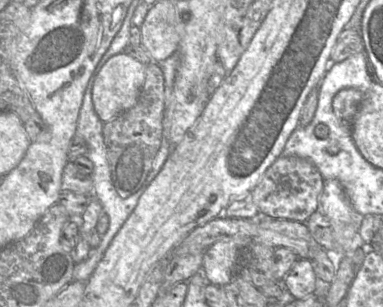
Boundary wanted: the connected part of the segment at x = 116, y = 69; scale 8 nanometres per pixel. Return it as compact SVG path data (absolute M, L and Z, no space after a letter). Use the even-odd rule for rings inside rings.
M119 53L110 57L97 73L93 88L94 109L104 123L130 109L139 97L146 65Z

